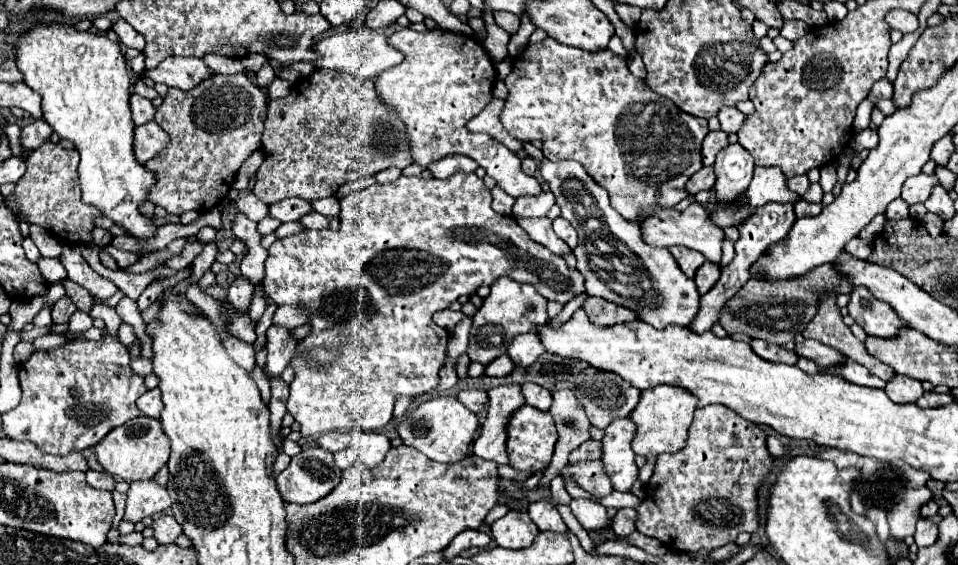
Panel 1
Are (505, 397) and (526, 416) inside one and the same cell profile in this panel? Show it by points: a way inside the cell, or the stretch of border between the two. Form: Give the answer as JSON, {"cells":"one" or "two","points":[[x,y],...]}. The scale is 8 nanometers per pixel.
{"cells":"two","points":[[509,464],[509,456],[506,446],[508,441],[507,427],[509,421],[512,419],[512,416],[515,415],[515,413],[526,404]]}

